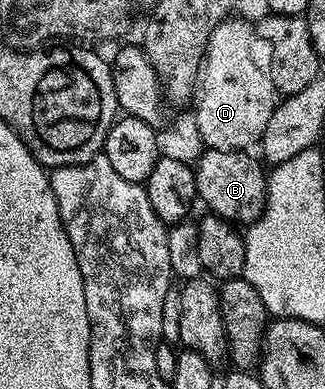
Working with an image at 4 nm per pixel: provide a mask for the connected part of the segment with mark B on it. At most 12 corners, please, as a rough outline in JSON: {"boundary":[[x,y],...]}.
{"boundary":[[205,149],[195,163],[200,202],[251,225],[265,211],[262,160]]}

